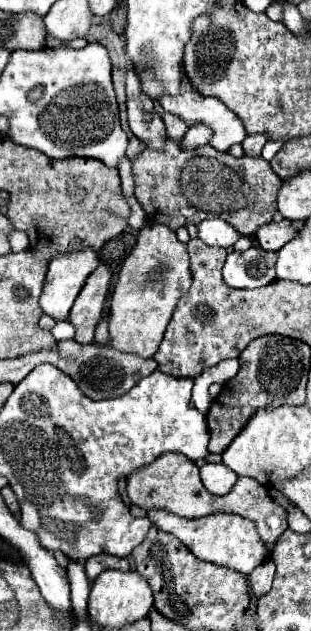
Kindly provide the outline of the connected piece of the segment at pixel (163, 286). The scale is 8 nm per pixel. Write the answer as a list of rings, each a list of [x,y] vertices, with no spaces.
[[[147,223],[139,231],[135,249],[127,255],[119,281],[111,295],[109,311],[109,343],[123,353],[135,353],[139,357],[153,357],[167,323],[177,307],[177,301],[191,287],[189,255],[187,247],[177,239],[175,231],[167,225]]]

